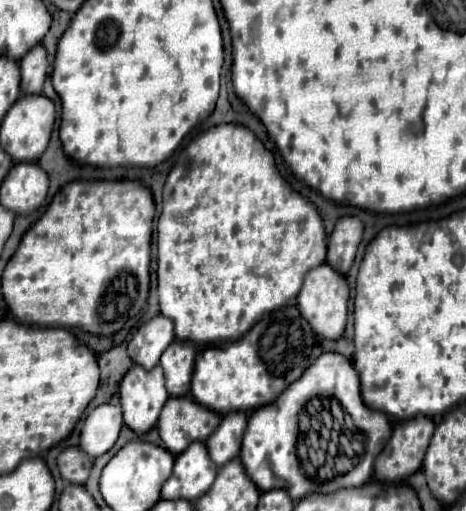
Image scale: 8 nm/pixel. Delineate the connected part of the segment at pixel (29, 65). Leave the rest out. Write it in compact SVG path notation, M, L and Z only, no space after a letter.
M37 43L27 55L19 61L21 65L21 91L23 93L41 93L43 83L47 79L47 49L43 43Z

